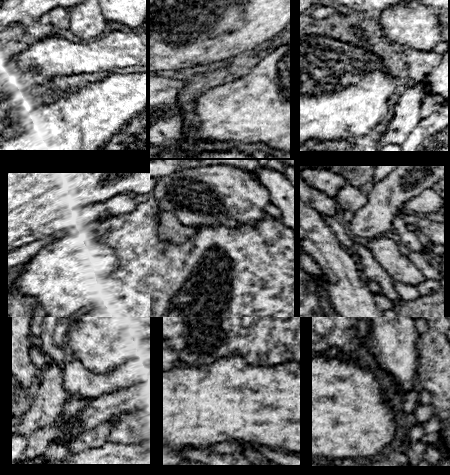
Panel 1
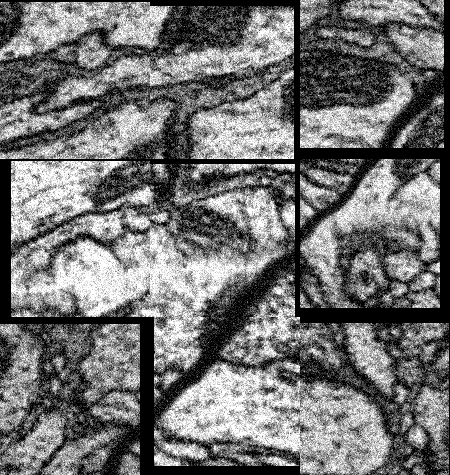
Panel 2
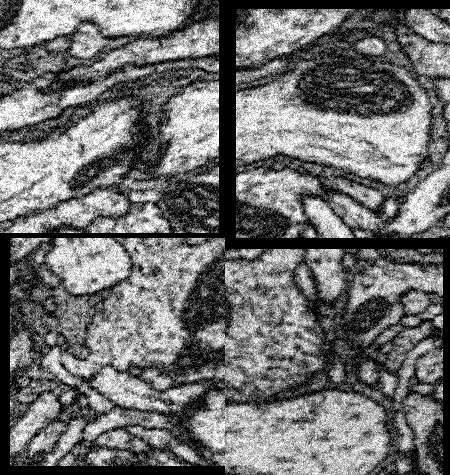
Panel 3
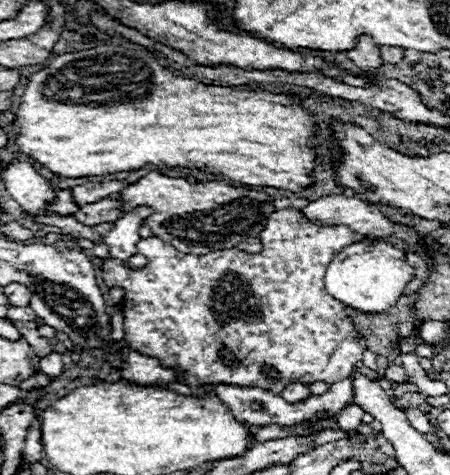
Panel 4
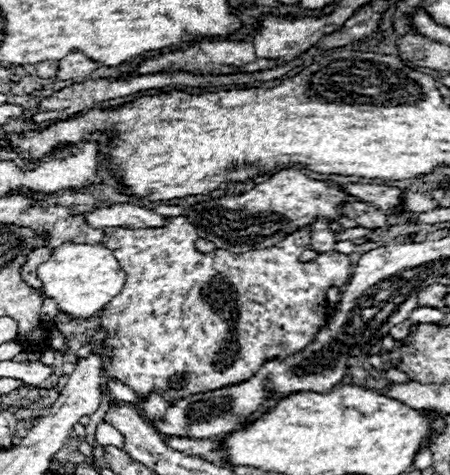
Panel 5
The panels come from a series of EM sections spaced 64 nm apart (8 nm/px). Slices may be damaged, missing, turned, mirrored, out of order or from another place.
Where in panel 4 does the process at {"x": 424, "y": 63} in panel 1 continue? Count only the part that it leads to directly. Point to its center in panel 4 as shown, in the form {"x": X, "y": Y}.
{"x": 7, "y": 80}

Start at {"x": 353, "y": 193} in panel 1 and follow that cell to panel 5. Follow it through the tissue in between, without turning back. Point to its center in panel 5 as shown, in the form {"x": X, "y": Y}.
{"x": 416, "y": 203}

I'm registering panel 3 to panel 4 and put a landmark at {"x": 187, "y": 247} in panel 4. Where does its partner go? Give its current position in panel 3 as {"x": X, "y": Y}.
{"x": 254, "y": 253}

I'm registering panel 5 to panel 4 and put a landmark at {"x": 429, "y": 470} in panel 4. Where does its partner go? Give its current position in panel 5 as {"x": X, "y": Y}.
{"x": 22, "y": 466}

